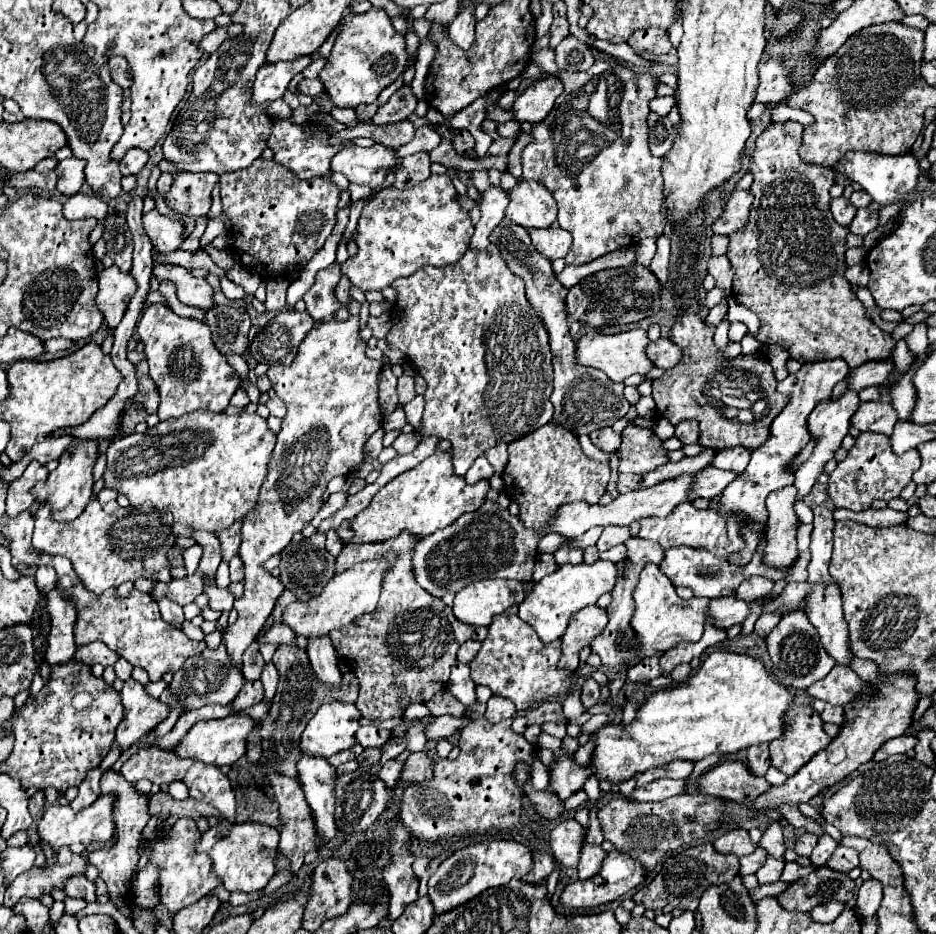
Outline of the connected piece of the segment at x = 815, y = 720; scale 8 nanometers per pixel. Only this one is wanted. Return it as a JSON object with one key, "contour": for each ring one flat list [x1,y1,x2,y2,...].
{"contour":[[792,708,786,734,770,742,772,766,792,776,814,756,814,752,824,750,830,742,832,738,824,732,824,722,814,708]]}

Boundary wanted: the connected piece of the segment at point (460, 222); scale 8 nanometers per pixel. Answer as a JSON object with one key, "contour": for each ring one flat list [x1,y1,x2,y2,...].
{"contour":[[432,174,426,182,410,190,384,188,370,202,366,202,360,214,358,236,356,236,358,254,342,264,342,274,348,276,350,284,360,288,362,292,370,292,370,290,382,292,394,280,412,276,414,272,422,270,422,266,448,266,458,262,468,250,472,234,474,234,474,226,470,222,470,214,462,210,458,202,458,192,448,174]]}

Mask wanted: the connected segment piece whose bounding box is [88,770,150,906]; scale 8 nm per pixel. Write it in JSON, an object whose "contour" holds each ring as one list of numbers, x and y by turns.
{"contour":[[106,770,106,774,100,780,100,796,112,796,112,808,114,808,114,822,116,822,116,830,118,830,118,842,112,848,104,848,104,850,94,850,88,854,90,864,94,862,94,866,100,872,100,878,106,882,108,886,108,894,110,900,118,906,120,902,128,902,130,900,130,880,138,862,138,840,140,834,146,826,146,822,150,820,150,812,148,812,148,794,142,794,134,788,134,782,128,782,126,778,122,778,120,772,116,770]]}

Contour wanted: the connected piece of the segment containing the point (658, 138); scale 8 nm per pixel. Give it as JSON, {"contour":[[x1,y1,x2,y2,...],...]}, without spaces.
{"contour":[[674,106,672,112,668,116,660,116,660,114,650,114,648,116,648,128,650,128,650,150,654,156,664,156,674,140,676,140,676,124,680,120,678,108]]}

